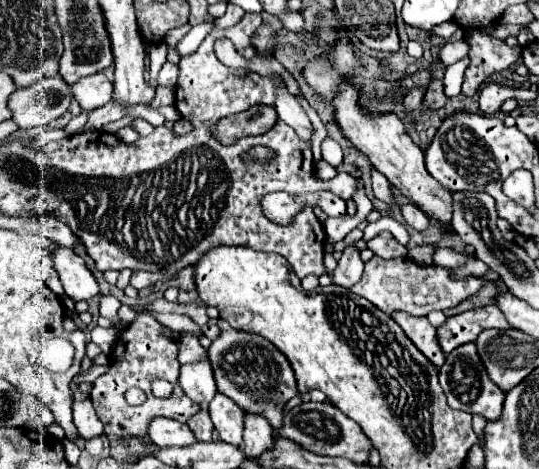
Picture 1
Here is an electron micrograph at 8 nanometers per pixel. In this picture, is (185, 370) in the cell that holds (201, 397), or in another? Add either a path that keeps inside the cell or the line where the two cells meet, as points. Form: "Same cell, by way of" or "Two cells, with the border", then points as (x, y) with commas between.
Same cell, by way of (199, 397)

